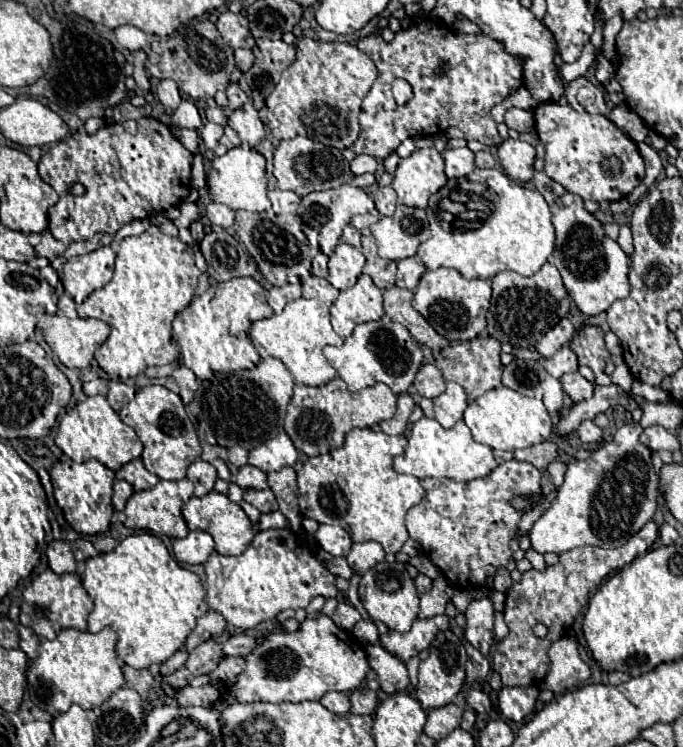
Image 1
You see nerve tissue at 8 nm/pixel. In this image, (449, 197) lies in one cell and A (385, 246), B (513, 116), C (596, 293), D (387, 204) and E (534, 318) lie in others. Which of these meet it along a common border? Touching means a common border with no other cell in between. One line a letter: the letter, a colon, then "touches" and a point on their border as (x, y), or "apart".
A: touches (429, 229)
B: apart
C: touches (555, 231)
D: apart
E: touches (519, 273)

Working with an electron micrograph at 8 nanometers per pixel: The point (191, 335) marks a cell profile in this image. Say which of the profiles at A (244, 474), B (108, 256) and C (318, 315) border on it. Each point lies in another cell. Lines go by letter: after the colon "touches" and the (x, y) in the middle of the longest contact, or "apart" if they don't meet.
A: apart
B: apart
C: touches (249, 336)

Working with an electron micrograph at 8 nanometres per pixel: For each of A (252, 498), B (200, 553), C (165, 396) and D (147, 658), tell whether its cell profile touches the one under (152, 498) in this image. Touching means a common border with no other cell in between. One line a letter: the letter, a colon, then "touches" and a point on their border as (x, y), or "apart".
A: apart
B: touches (181, 537)
C: touches (173, 479)
D: touches (153, 533)

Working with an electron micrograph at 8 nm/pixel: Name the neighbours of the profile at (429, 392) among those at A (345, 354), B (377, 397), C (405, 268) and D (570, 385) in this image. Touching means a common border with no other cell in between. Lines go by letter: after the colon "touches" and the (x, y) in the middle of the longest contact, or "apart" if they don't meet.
A: touches (415, 375)
B: apart
C: apart
D: apart

